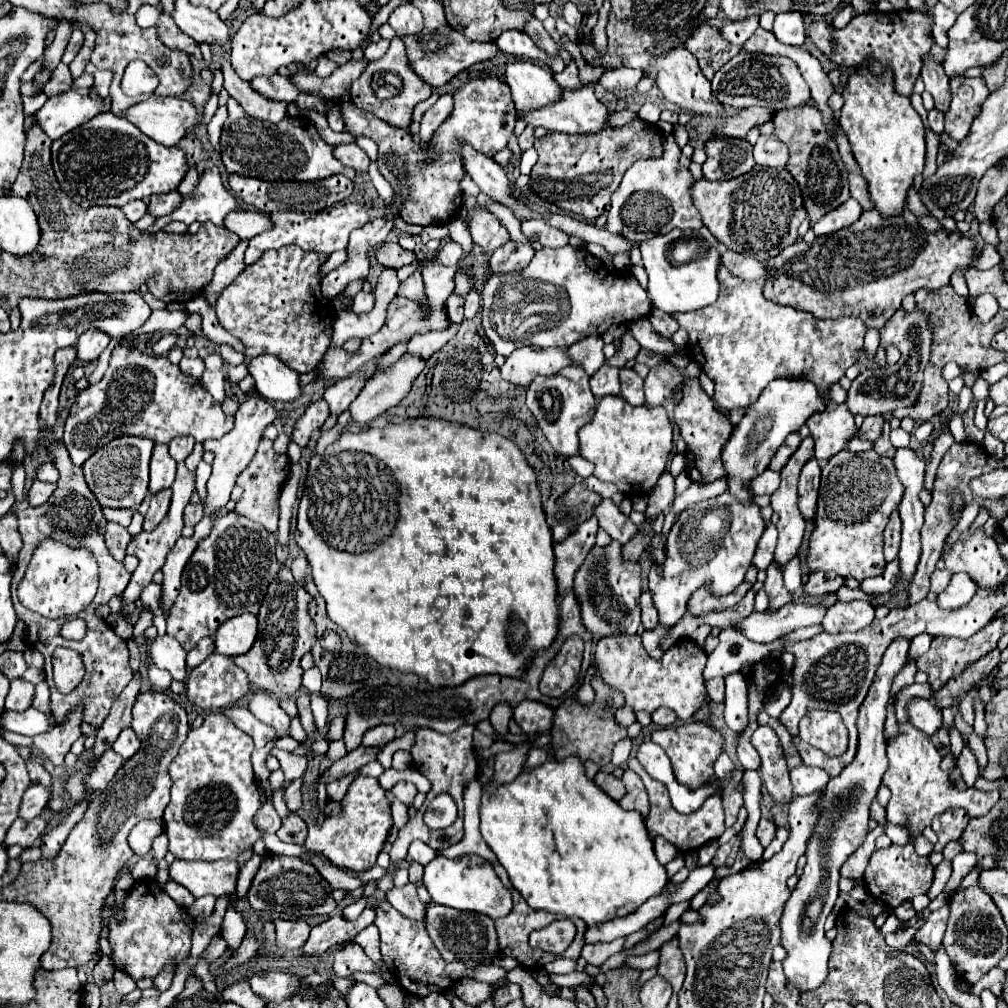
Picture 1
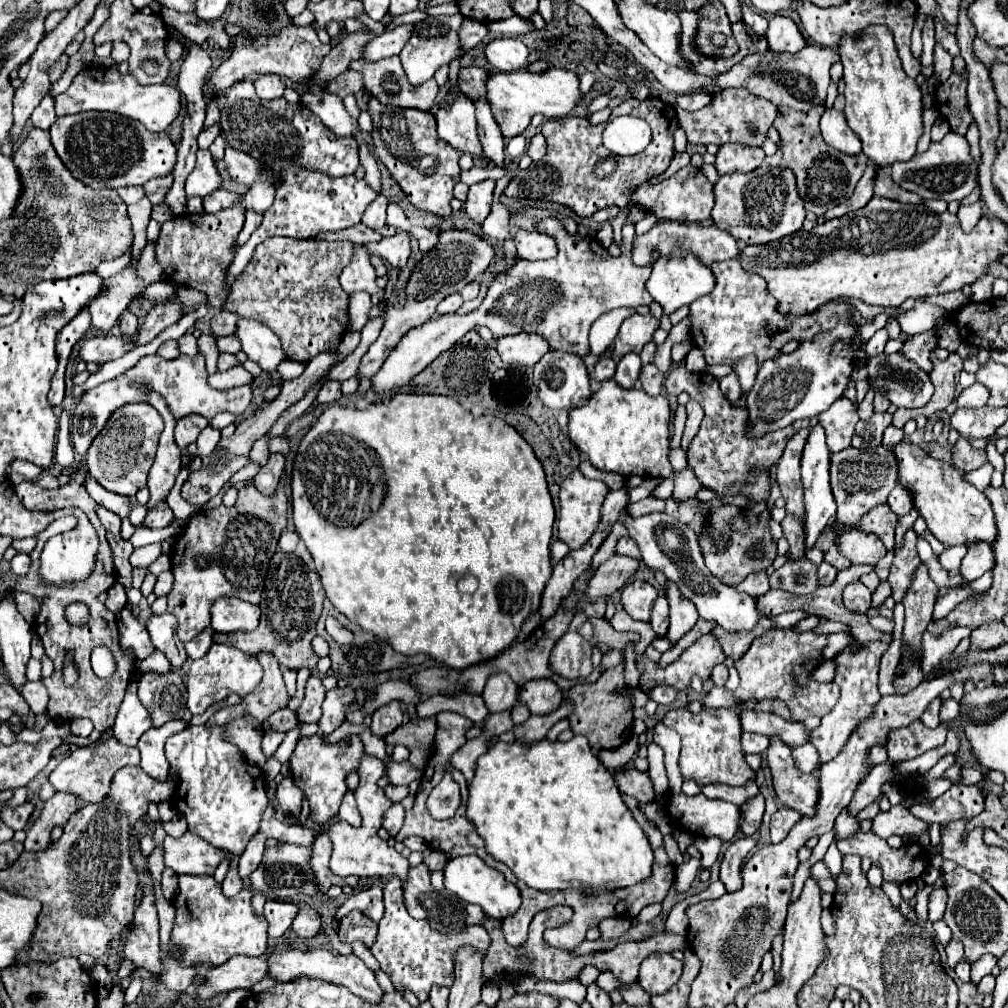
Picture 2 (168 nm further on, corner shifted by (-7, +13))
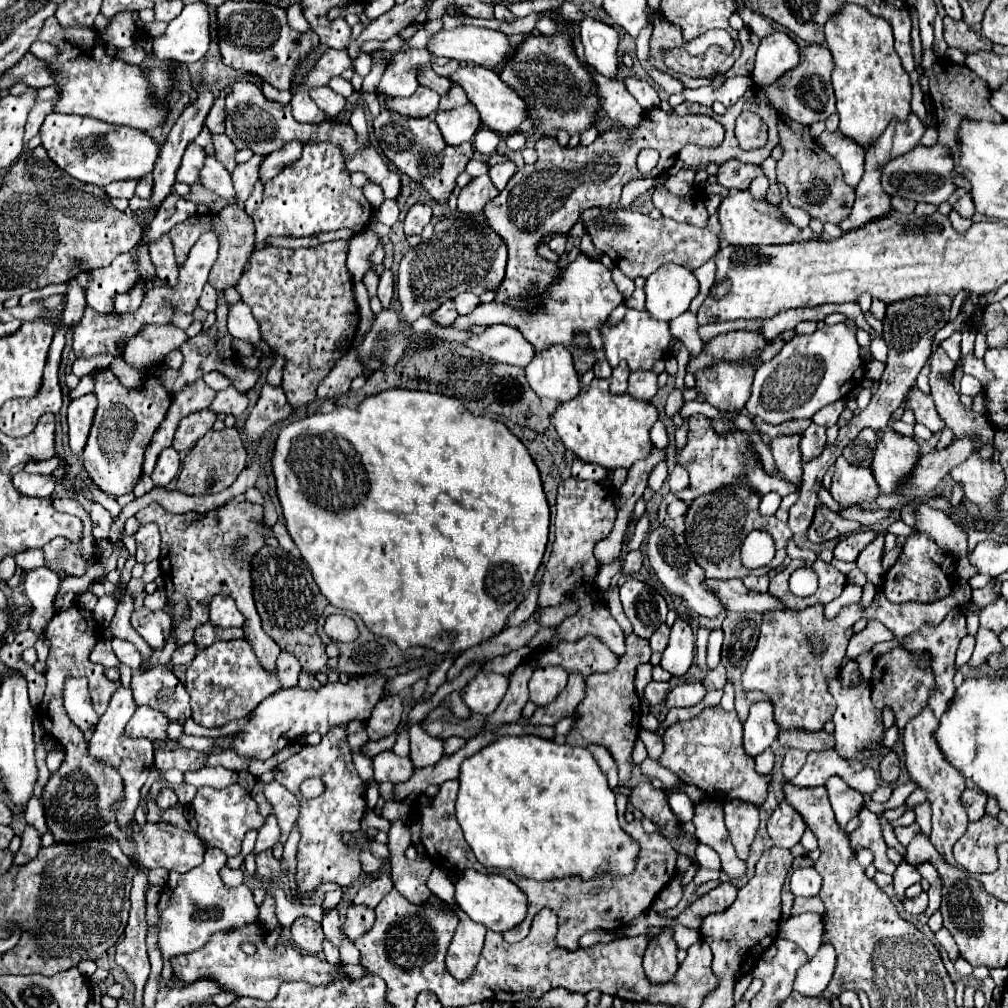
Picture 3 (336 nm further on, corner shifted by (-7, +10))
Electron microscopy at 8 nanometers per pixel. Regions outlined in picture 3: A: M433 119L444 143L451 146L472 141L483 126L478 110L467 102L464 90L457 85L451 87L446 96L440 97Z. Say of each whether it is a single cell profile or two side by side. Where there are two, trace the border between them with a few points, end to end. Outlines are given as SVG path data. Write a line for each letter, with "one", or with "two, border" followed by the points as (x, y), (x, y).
A: two, border (466, 103), (451, 108), (436, 113)

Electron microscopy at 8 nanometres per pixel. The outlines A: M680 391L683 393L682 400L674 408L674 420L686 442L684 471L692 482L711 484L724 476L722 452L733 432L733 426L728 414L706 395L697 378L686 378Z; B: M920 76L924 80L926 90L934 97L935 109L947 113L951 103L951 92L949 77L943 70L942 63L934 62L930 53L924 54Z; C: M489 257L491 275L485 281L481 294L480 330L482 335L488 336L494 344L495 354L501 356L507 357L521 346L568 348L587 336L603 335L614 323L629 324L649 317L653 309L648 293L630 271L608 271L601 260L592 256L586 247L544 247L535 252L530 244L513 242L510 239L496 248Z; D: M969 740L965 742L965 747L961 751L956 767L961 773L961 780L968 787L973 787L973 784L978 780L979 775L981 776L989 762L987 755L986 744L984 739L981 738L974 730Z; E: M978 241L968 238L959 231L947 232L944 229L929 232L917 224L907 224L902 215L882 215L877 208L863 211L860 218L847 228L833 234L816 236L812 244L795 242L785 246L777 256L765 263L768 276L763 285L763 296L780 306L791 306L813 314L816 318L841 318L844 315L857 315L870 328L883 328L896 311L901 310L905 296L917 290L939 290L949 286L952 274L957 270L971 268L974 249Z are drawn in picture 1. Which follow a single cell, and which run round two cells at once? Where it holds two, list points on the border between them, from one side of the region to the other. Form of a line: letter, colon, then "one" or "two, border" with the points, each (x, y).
A: one
B: one
C: two, border (535, 252), (527, 265), (518, 271), (491, 273)
D: two, border (965, 744), (975, 758), (979, 774)
E: one

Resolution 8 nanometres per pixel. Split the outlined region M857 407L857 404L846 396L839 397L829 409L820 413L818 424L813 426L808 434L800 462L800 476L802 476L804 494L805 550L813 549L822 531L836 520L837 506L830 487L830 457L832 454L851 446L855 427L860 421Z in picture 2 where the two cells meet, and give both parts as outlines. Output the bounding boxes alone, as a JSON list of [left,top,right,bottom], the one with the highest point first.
[[818,396,860,454],[800,425,837,550]]

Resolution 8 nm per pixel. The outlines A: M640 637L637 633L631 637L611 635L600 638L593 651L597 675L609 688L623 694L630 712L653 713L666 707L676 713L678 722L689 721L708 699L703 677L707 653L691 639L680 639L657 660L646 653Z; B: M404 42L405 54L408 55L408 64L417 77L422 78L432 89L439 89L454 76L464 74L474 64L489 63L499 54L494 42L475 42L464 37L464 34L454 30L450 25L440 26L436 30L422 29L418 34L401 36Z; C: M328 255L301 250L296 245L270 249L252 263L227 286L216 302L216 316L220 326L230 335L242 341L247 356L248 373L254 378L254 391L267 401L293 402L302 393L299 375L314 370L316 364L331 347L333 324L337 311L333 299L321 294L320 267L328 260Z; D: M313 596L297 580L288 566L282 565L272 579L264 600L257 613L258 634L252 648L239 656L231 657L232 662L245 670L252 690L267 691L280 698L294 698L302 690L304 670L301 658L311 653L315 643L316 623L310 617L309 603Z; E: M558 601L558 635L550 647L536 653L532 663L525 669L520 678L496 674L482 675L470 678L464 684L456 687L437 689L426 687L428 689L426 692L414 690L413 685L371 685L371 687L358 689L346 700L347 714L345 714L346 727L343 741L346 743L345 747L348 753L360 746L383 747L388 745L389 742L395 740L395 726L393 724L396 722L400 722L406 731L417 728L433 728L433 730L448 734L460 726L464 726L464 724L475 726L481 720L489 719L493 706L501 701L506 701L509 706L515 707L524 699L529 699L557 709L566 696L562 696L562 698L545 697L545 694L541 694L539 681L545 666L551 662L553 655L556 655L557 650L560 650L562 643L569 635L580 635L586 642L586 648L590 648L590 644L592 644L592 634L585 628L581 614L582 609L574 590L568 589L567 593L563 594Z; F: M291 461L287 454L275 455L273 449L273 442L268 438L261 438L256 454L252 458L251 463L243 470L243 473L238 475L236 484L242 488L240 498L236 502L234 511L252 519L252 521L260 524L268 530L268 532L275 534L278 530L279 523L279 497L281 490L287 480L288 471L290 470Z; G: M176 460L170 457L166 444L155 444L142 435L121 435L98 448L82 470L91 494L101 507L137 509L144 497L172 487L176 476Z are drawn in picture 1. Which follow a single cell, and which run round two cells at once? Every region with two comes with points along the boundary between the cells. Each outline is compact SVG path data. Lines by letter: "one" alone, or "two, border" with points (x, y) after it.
A: one
B: one
C: two, border (247, 358), (259, 353), (273, 353), (298, 375)
D: one
E: two, border (392, 725), (383, 722), (371, 727), (363, 734), (361, 745)
F: one
G: two, border (155, 444), (148, 466), (149, 482), (147, 490), (149, 495)

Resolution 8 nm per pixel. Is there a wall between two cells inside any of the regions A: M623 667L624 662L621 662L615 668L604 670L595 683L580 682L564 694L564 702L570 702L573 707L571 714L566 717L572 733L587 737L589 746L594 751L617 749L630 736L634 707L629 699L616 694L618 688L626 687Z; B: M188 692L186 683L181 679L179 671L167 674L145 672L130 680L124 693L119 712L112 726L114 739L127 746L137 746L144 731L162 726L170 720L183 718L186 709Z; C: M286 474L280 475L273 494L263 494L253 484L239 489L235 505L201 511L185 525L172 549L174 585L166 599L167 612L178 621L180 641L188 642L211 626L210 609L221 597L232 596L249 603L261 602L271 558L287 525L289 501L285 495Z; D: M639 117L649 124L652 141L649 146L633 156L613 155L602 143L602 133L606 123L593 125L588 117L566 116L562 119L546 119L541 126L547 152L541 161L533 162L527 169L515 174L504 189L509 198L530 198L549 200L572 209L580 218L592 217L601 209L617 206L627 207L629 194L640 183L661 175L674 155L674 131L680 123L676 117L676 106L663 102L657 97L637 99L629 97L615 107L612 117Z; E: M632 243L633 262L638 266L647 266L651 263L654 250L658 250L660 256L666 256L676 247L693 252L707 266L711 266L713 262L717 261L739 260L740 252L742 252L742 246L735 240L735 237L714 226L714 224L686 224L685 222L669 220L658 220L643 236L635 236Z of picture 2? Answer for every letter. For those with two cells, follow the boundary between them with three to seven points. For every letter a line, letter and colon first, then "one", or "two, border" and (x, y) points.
A: one
B: two, border (136, 678), (138, 699), (148, 713), (153, 726)
C: one
D: one
E: one

